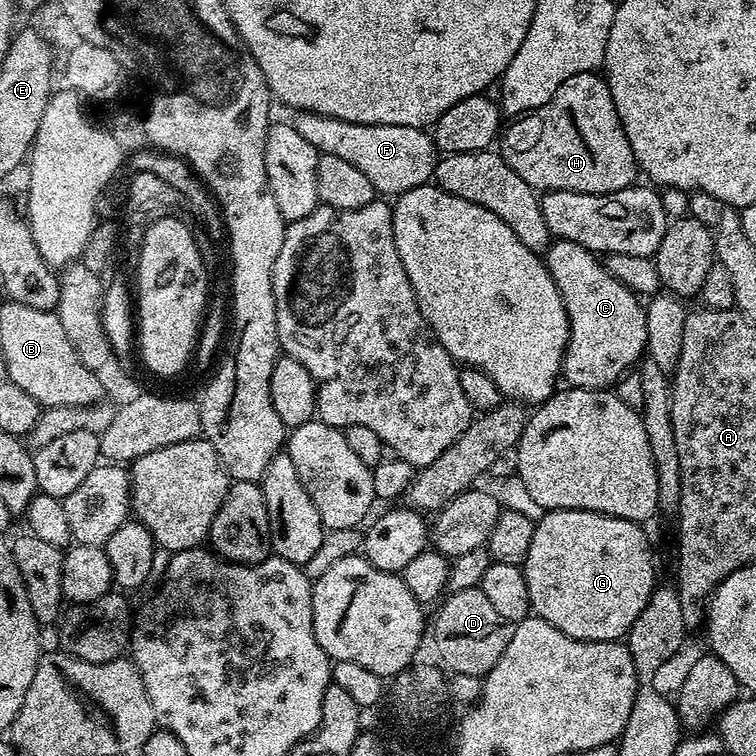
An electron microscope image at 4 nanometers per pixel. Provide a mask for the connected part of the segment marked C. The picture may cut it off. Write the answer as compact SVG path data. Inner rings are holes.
M556 240L549 243L546 263L548 273L554 278L568 311L568 348L564 352L563 379L568 379L567 383L574 388L607 389L616 379L617 383L629 369L639 365L645 355L648 347L645 305L637 293L605 270L597 253L586 250L586 246L578 242Z

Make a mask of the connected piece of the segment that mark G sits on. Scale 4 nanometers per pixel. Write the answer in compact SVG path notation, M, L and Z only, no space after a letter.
M586 510L545 511L536 521L534 538L522 565L532 612L575 640L623 641L658 584L656 568L652 565L652 548L647 534L640 528L643 527L635 520Z

